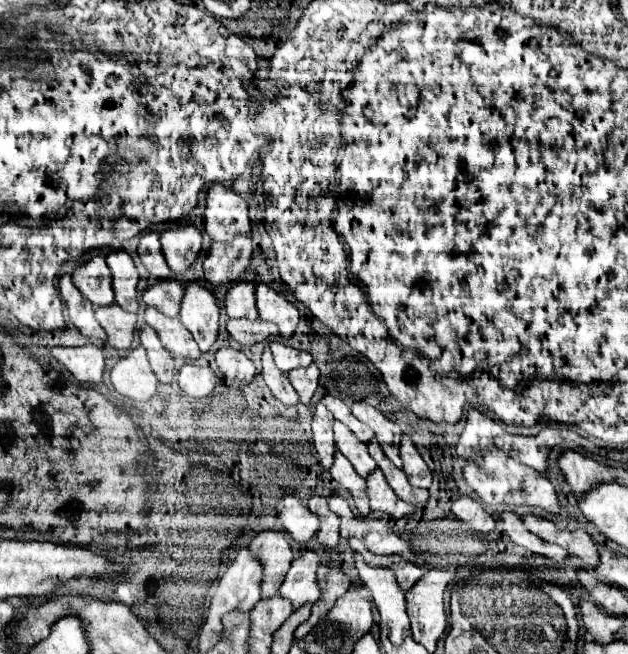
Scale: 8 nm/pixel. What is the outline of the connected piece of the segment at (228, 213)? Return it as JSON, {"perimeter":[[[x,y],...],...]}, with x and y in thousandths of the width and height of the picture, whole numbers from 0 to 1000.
{"perimeter":[[[339,281],[330,294],[326,352],[349,370],[368,370],[374,358],[393,358],[400,352],[393,309],[368,287]]]}

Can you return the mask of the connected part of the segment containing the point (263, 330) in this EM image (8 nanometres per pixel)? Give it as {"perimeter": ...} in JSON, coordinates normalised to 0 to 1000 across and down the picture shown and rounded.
{"perimeter":[[[365,486],[361,489],[361,508],[387,529],[387,532],[396,532],[409,523],[419,523],[422,517],[435,514],[438,508],[438,498],[425,495],[425,492],[416,492],[416,489],[393,489],[393,486]]]}

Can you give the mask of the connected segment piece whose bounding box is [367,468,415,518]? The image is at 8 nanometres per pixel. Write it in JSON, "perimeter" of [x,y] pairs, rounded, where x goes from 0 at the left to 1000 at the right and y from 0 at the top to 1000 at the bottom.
{"perimeter":[[[604,716],[591,719],[584,728],[584,749],[588,749],[588,765],[591,765],[591,780],[639,792],[648,786],[658,786],[661,774],[635,765],[635,758],[619,746],[610,722]]]}

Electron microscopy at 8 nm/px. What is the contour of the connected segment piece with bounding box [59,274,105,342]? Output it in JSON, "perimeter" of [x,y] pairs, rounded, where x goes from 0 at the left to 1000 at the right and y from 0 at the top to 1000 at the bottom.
{"perimeter":[[[104,419],[104,422],[94,425],[94,446],[97,446],[100,462],[107,465],[110,486],[116,492],[116,498],[132,514],[158,517],[158,520],[167,523],[167,505],[151,489],[151,471],[148,471],[148,465],[142,465],[142,459],[135,459],[135,453],[129,453],[129,446],[113,431],[113,422]]]}

